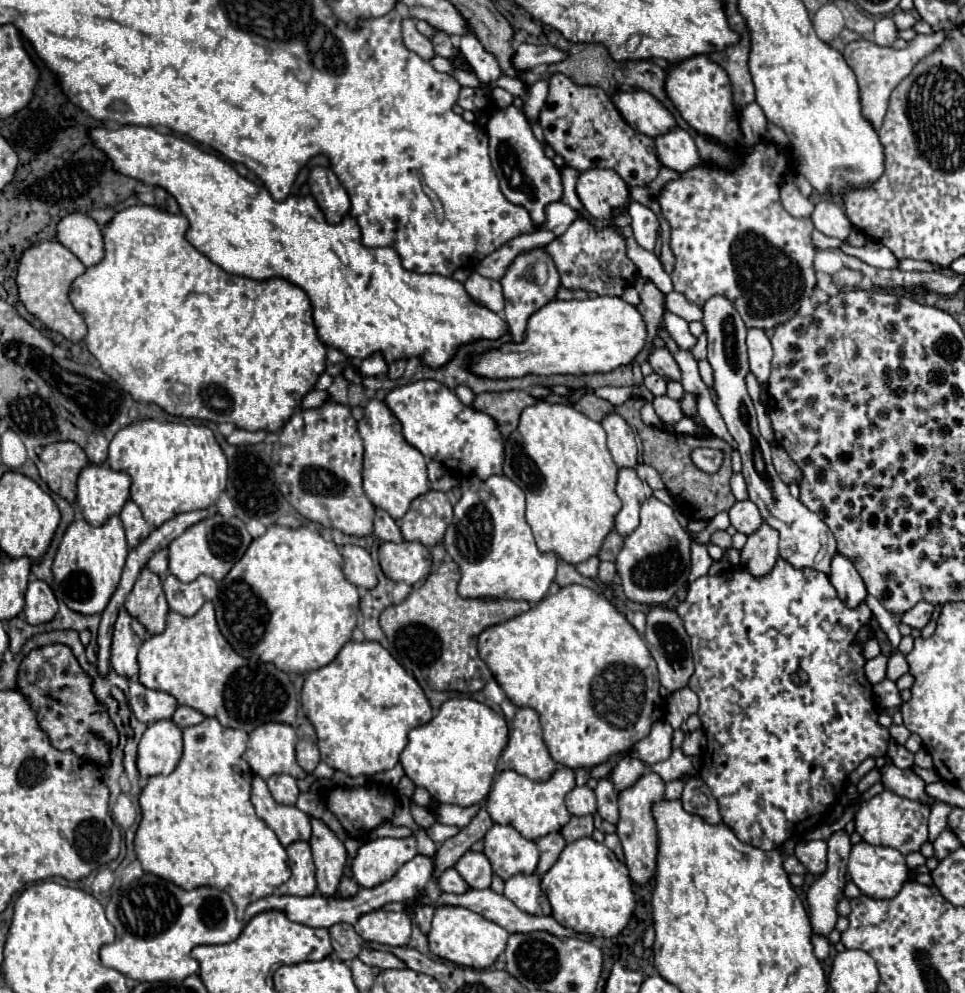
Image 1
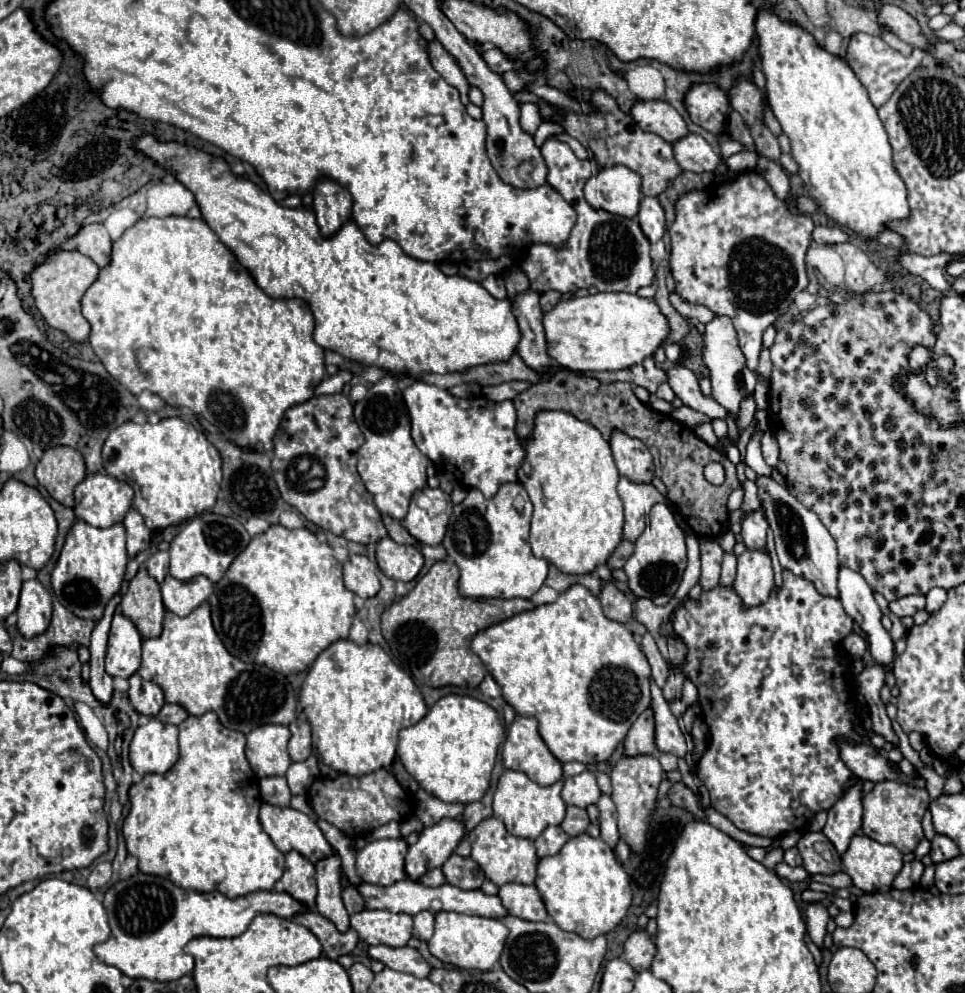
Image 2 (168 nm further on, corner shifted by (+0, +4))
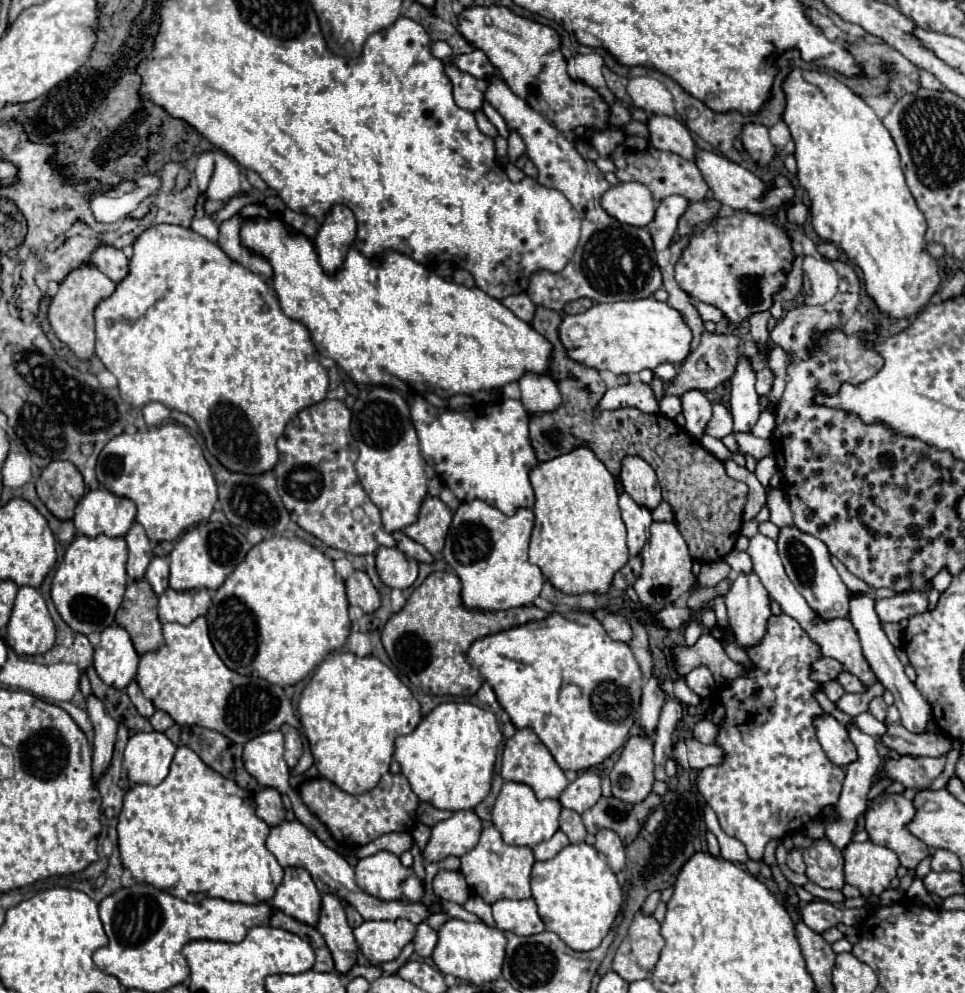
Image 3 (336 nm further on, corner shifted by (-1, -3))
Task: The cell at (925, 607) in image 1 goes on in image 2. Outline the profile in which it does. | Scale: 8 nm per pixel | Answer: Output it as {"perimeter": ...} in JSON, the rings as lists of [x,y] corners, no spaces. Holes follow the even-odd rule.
{"perimeter":[[[905,596],[901,600],[889,602],[889,608],[899,618],[903,618],[903,616],[915,616],[915,612],[919,612],[919,610],[925,608],[925,596]]]}

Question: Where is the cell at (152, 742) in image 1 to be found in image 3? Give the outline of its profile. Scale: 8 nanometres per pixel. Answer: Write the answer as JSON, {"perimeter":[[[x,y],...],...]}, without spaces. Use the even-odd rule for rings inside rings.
{"perimeter":[[[158,731],[134,733],[124,749],[124,769],[132,783],[158,785],[170,769],[176,745]]]}

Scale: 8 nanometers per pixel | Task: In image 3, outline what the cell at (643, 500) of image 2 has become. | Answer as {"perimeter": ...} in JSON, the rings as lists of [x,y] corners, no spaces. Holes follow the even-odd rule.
{"perimeter":[[[628,493],[620,495],[620,511],[622,511],[622,521],[628,529],[630,555],[640,555],[648,539],[648,527],[652,523],[652,513],[646,507],[636,505]]]}

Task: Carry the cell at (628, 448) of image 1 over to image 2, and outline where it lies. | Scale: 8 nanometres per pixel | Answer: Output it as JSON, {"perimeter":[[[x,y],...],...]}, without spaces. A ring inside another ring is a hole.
{"perimeter":[[[613,430],[609,444],[621,476],[627,476],[633,482],[651,482],[655,476],[653,458],[641,440],[629,438],[621,430]]]}

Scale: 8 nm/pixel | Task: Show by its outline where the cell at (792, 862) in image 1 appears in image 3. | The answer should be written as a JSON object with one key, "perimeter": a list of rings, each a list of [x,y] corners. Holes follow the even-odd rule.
{"perimeter":[[[790,851],[788,853],[788,867],[794,871],[794,873],[804,873],[806,871],[806,865],[802,861],[802,851]]]}

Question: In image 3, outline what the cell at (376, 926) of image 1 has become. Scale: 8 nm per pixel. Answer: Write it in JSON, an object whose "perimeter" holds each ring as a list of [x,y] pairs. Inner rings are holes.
{"perimeter":[[[406,919],[364,921],[354,929],[356,943],[370,963],[386,963],[400,955],[406,943],[414,939],[416,925]]]}

